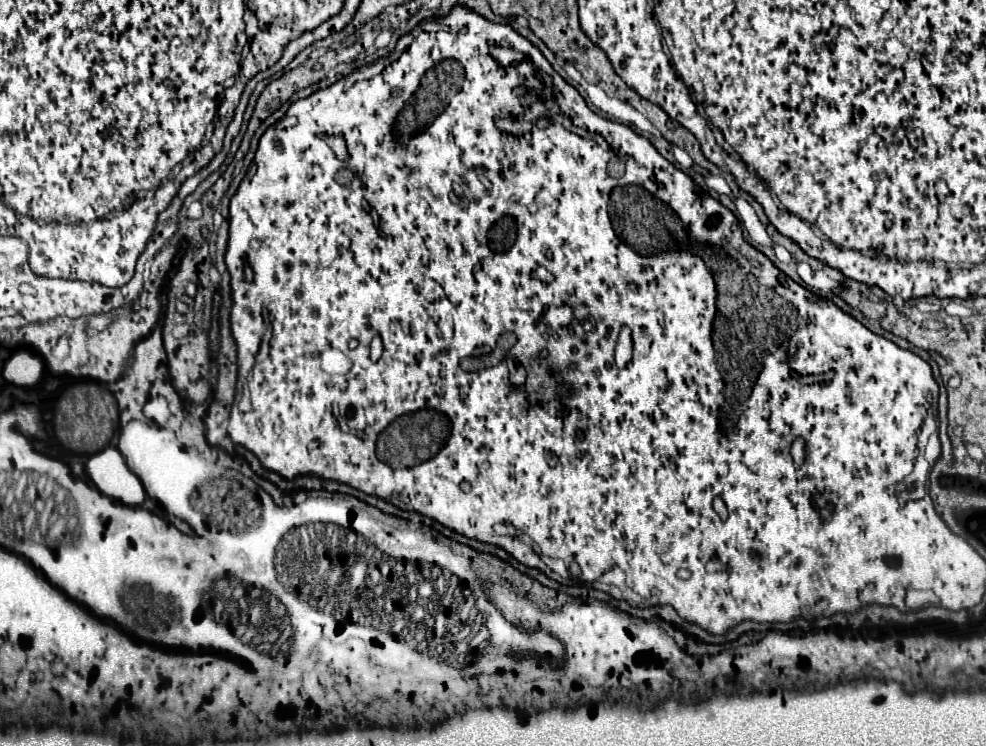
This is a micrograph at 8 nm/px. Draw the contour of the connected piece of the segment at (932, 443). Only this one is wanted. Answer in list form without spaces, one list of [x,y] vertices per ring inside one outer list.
[[[938,430],[934,432],[928,440],[927,447],[925,450],[925,458],[930,464],[934,464],[940,457],[941,443],[939,440]]]

